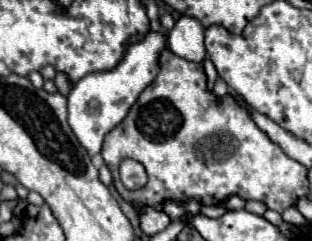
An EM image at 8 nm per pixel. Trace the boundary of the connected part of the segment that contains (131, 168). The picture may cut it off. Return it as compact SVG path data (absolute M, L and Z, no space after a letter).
M124 160L120 164L120 178L144 178L146 172L142 168L142 164L134 162L134 160Z

